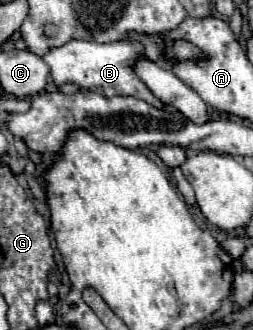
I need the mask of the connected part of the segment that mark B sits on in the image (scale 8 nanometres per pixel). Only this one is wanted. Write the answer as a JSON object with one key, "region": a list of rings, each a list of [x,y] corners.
{"region":[[[69,40],[63,46],[57,48],[49,48],[41,58],[43,62],[49,66],[49,74],[55,86],[73,82],[81,88],[87,88],[91,92],[97,94],[105,94],[105,96],[133,96],[139,100],[149,102],[151,106],[161,108],[163,102],[159,102],[151,90],[135,76],[131,64],[143,56],[141,46],[137,46],[135,42],[127,42],[127,40],[119,40],[119,42],[111,42],[111,44],[99,44],[99,42],[87,42],[87,40]]]}

